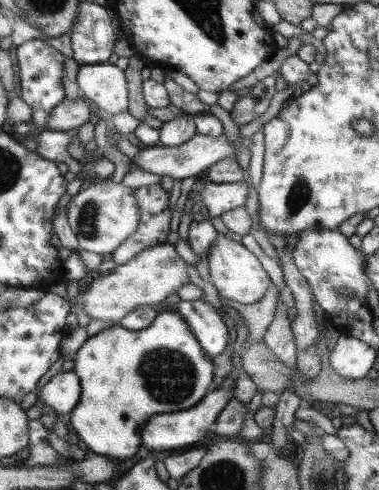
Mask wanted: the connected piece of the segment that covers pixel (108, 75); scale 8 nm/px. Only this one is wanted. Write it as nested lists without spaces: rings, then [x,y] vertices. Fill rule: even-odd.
[[[112,60],[79,66],[75,82],[80,95],[92,101],[100,113],[110,117],[127,111],[127,81]]]

